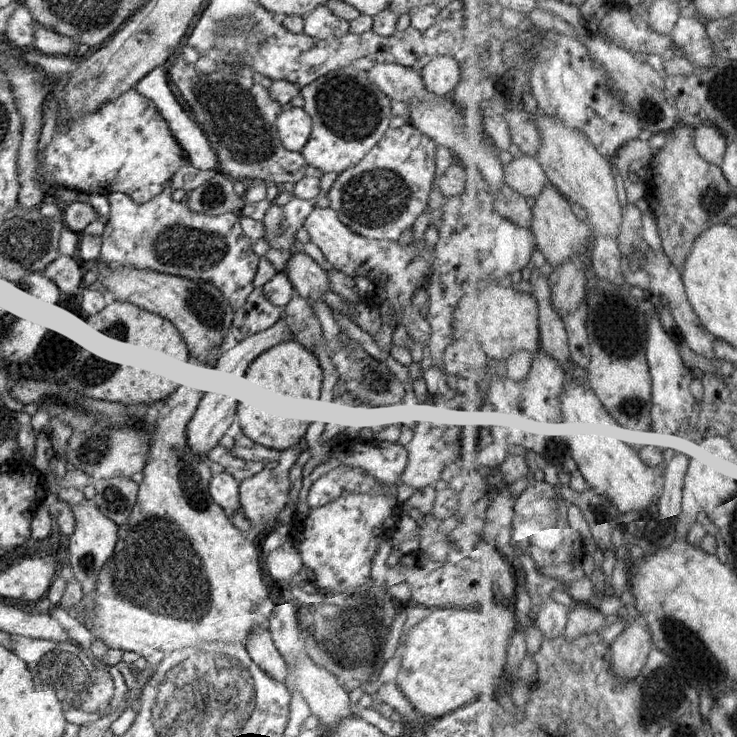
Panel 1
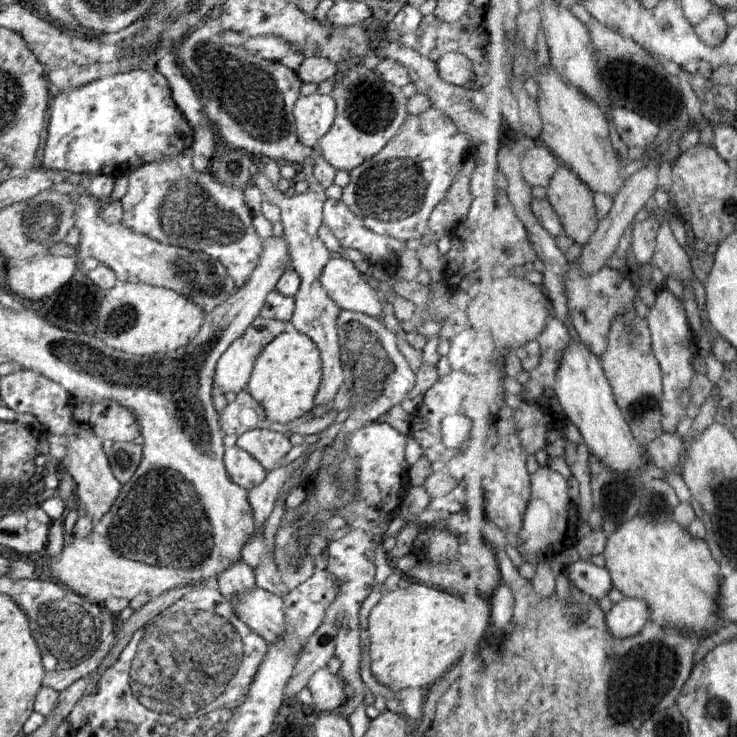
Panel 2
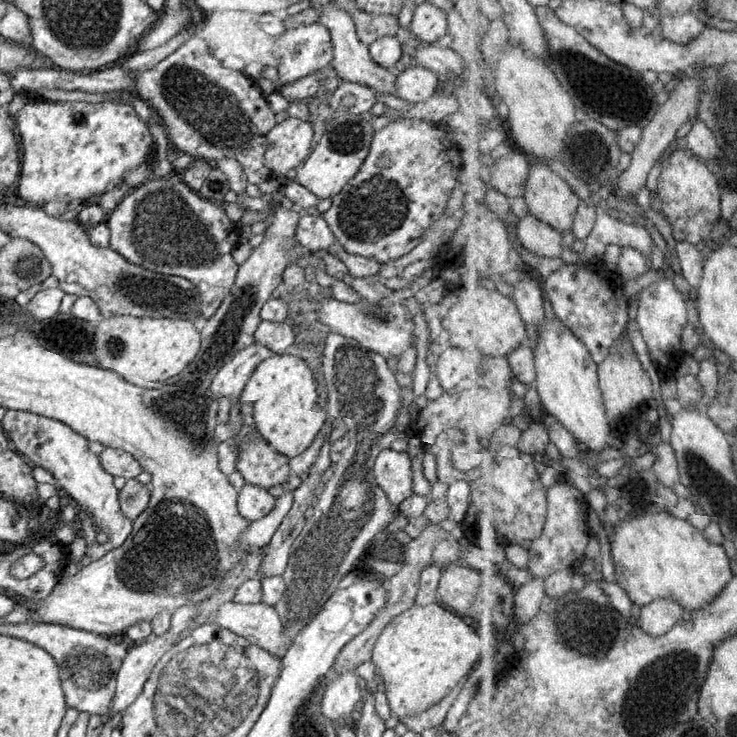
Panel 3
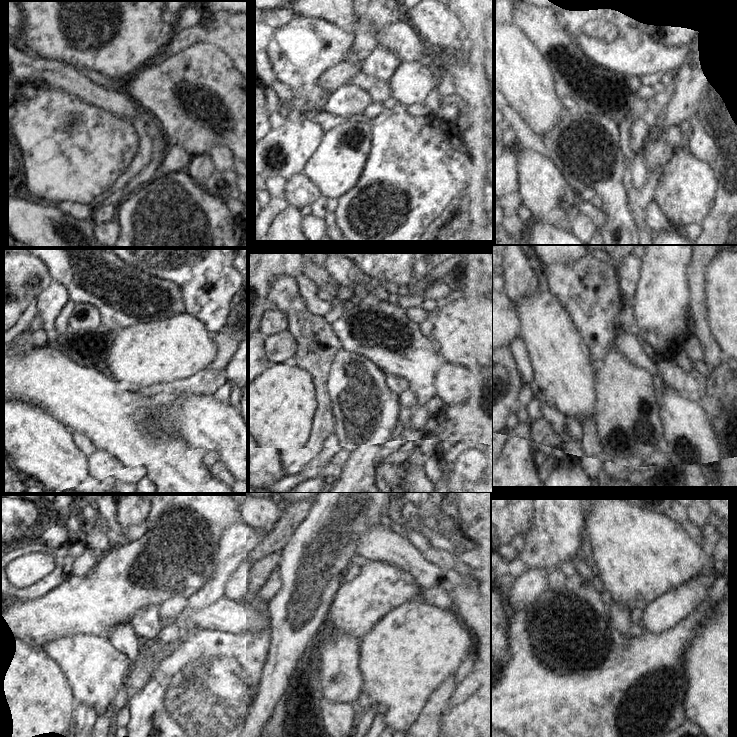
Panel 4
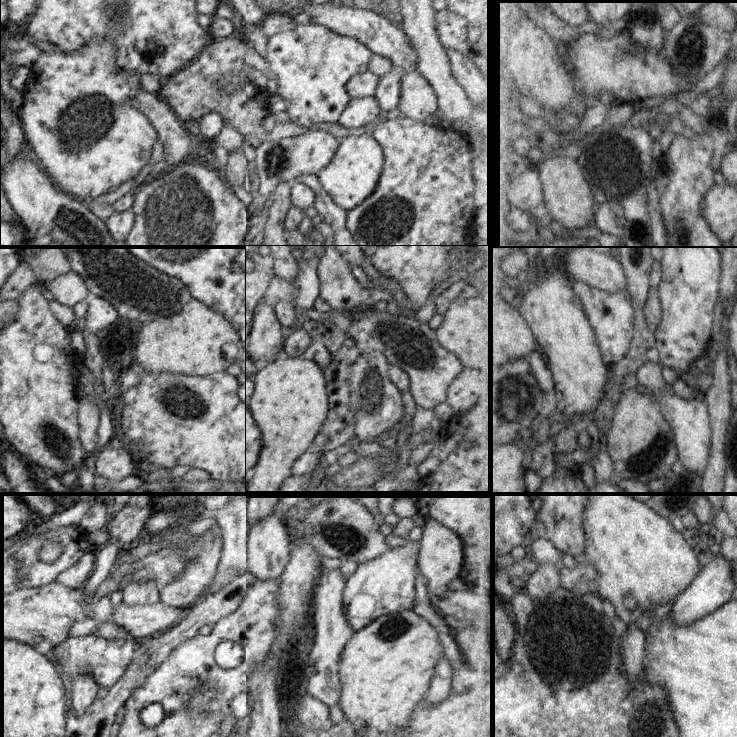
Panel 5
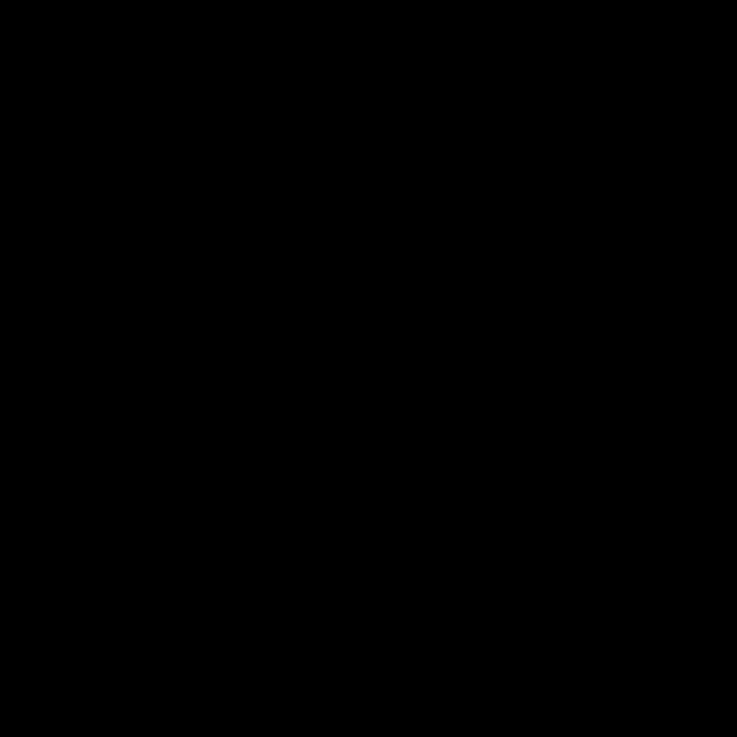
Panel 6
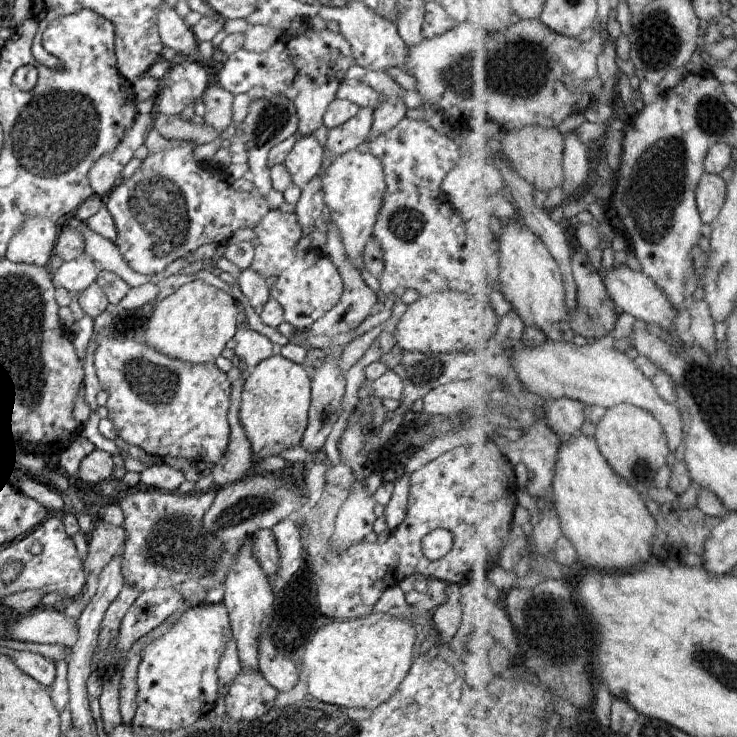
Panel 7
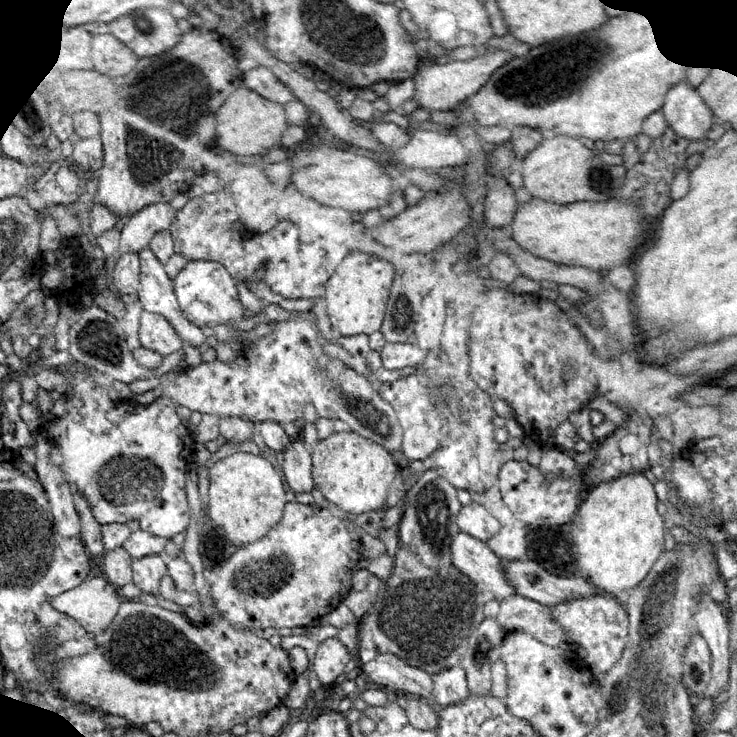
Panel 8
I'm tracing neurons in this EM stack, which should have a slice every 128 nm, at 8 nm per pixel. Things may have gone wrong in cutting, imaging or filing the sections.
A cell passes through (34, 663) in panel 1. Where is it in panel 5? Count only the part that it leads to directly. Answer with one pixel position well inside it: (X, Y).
(107, 661)

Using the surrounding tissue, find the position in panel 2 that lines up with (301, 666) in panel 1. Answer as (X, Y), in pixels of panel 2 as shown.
(284, 629)

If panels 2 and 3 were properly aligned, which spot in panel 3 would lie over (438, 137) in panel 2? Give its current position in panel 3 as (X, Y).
(418, 153)

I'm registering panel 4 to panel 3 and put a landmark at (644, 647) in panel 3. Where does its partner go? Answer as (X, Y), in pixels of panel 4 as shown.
(637, 652)

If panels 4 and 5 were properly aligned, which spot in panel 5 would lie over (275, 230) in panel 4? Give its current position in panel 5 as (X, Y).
(283, 237)

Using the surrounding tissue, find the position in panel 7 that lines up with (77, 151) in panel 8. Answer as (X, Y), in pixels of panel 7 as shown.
(425, 9)

